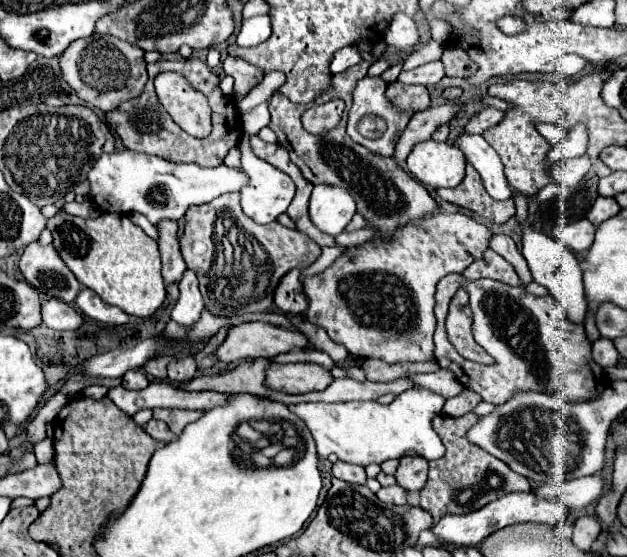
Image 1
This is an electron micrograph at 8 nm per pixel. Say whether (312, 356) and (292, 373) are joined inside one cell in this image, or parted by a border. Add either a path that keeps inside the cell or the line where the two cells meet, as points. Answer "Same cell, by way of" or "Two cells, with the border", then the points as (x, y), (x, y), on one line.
Two cells, with the border (270, 363), (279, 363), (282, 365), (288, 363), (315, 363), (316, 365), (321, 365), (321, 367), (324, 367), (325, 369), (328, 369), (330, 371)

